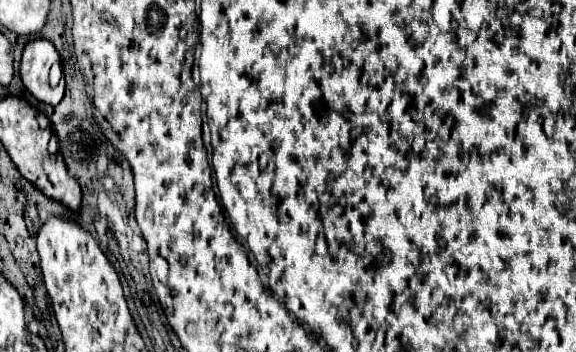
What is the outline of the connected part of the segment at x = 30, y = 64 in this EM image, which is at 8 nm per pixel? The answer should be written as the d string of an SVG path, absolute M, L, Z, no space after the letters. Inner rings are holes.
M33 40L23 48L23 60L21 60L23 86L39 102L51 106L57 106L65 96L65 84L57 86L49 84L49 70L57 62L61 62L61 56L49 40Z

